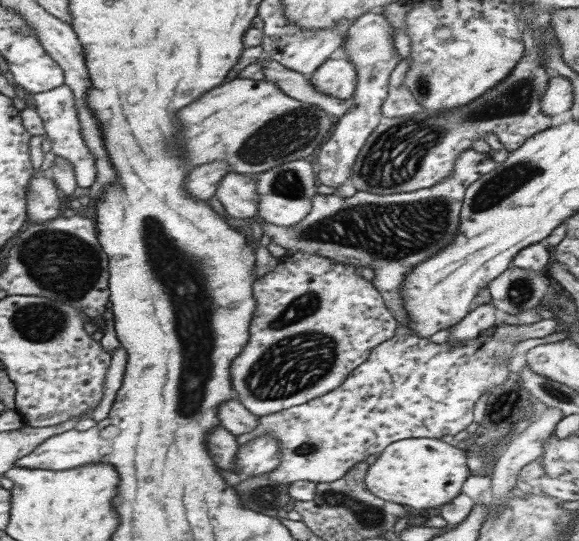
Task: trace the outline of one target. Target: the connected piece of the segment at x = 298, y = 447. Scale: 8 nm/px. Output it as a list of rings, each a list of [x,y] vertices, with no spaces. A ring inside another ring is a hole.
[[[491,326],[488,331],[479,335],[477,339],[474,339],[468,344],[452,344],[452,342],[443,342],[440,345],[432,343],[428,338],[414,337],[412,335],[400,335],[395,333],[391,339],[384,341],[379,344],[377,348],[370,351],[366,361],[363,361],[358,367],[355,367],[347,376],[344,381],[338,385],[336,389],[321,395],[320,397],[314,398],[313,400],[307,401],[306,403],[295,405],[292,408],[281,409],[276,413],[260,416],[258,425],[249,431],[248,433],[242,433],[235,437],[236,444],[241,445],[246,441],[249,441],[253,437],[260,437],[263,433],[269,433],[272,437],[277,439],[277,444],[281,446],[280,450],[280,461],[278,465],[267,473],[267,478],[272,481],[272,484],[286,484],[289,485],[293,481],[313,481],[316,485],[318,483],[333,482],[340,479],[356,462],[364,461],[368,455],[378,455],[389,443],[393,441],[408,439],[408,438],[419,438],[425,437],[430,439],[439,439],[442,435],[456,435],[458,431],[466,429],[467,425],[472,423],[472,407],[476,403],[478,397],[480,397],[485,391],[490,391],[492,388],[496,388],[498,384],[501,384],[507,379],[508,362],[510,359],[506,358],[506,355],[512,353],[512,349],[516,345],[520,345],[525,338],[521,337],[520,340],[504,340],[504,342],[498,342],[492,339],[491,331],[495,326]]]

